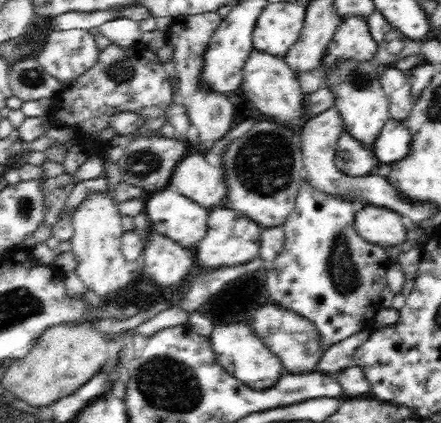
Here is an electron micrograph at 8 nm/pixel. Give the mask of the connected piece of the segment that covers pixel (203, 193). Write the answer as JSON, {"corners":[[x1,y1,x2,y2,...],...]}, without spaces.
{"corners":[[198,149,187,151,175,167,170,185,179,195,209,211,225,205,227,184,222,166,207,165,203,154]]}

